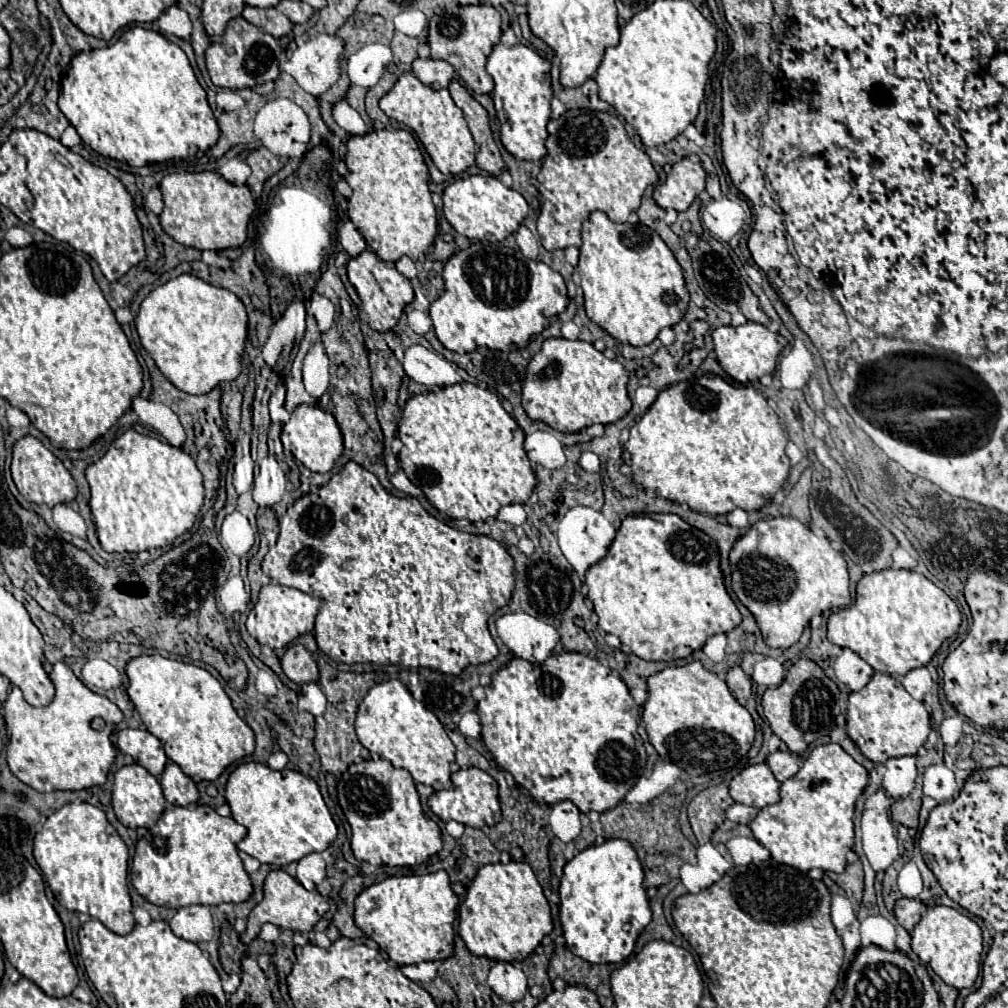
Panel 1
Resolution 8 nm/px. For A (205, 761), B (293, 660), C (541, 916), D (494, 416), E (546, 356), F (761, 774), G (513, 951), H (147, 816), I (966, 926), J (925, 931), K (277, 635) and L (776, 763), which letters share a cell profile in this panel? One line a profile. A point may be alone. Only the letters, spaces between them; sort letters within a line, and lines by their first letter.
A
B
C G
D
E
F
H
I J
K
L

